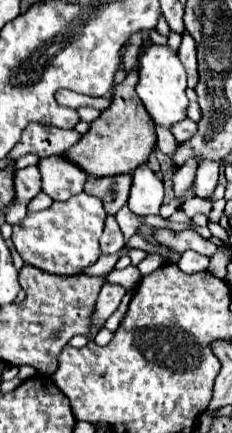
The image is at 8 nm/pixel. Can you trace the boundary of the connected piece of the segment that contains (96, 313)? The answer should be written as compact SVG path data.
M105 284L99 292L99 298L95 302L95 308L91 312L91 336L93 338L105 324L105 320L119 308L121 300L125 296L125 288L117 286L117 284Z

